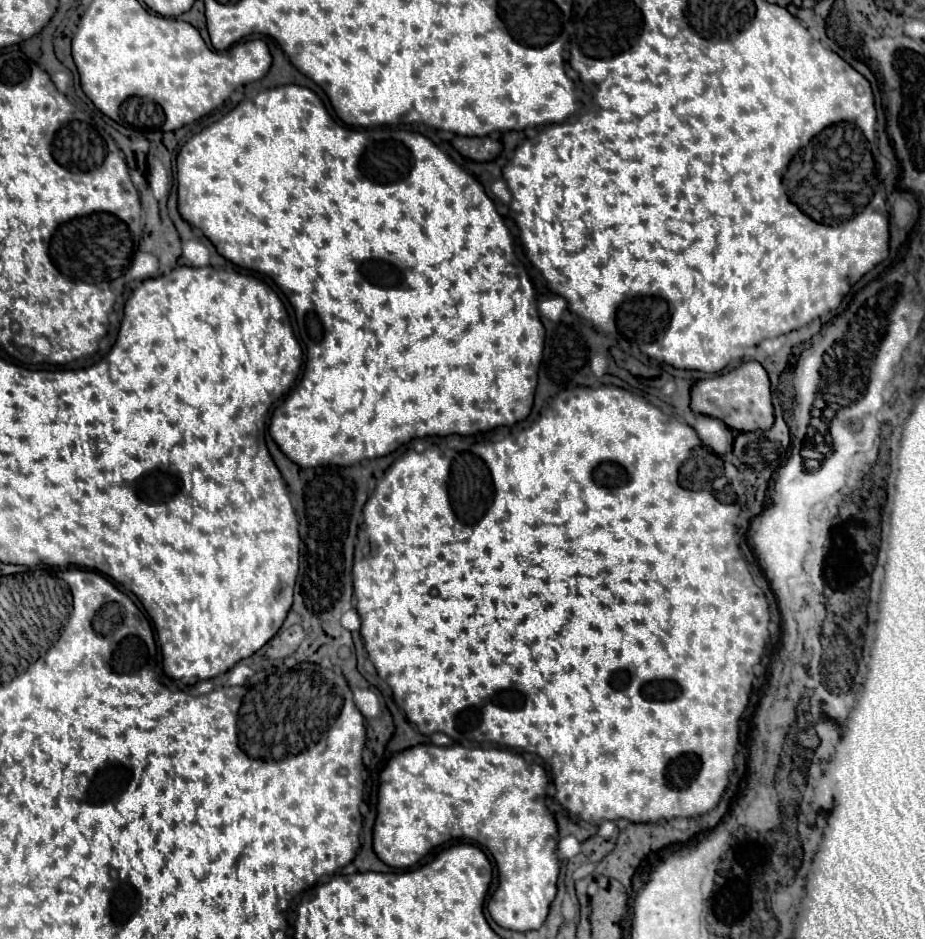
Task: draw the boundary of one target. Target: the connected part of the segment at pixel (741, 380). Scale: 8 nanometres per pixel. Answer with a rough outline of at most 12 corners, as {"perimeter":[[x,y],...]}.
{"perimeter":[[748,361],[698,381],[692,411],[736,431],[770,429],[768,371]]}

